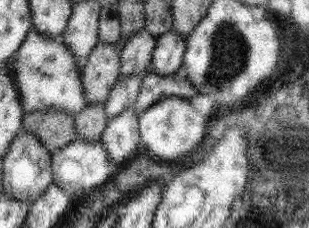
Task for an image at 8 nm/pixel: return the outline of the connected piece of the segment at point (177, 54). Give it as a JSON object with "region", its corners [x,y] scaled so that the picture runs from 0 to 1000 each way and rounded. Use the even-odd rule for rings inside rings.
{"region":[[[553,132],[508,162],[492,224],[492,316],[518,329],[589,316],[589,268],[602,224],[602,158]]]}

